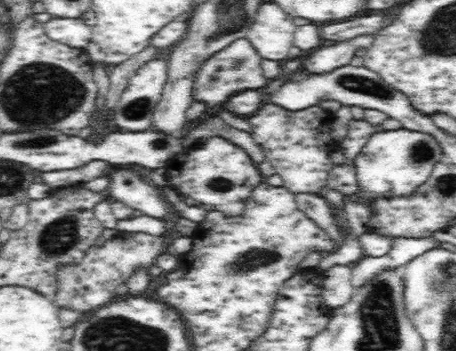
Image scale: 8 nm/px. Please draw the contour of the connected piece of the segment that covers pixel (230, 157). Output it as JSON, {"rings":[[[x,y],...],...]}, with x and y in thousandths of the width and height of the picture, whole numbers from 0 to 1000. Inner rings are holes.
{"rings":[[[482,390],[456,396],[443,410],[430,413],[425,425],[410,425],[408,430],[377,444],[364,470],[364,516],[366,527],[377,533],[401,567],[421,567],[421,584],[447,593],[452,601],[480,601],[491,613],[531,613],[531,567],[548,550],[548,533],[561,533],[575,516],[575,499],[557,459],[544,447],[544,436],[496,402]]]}

